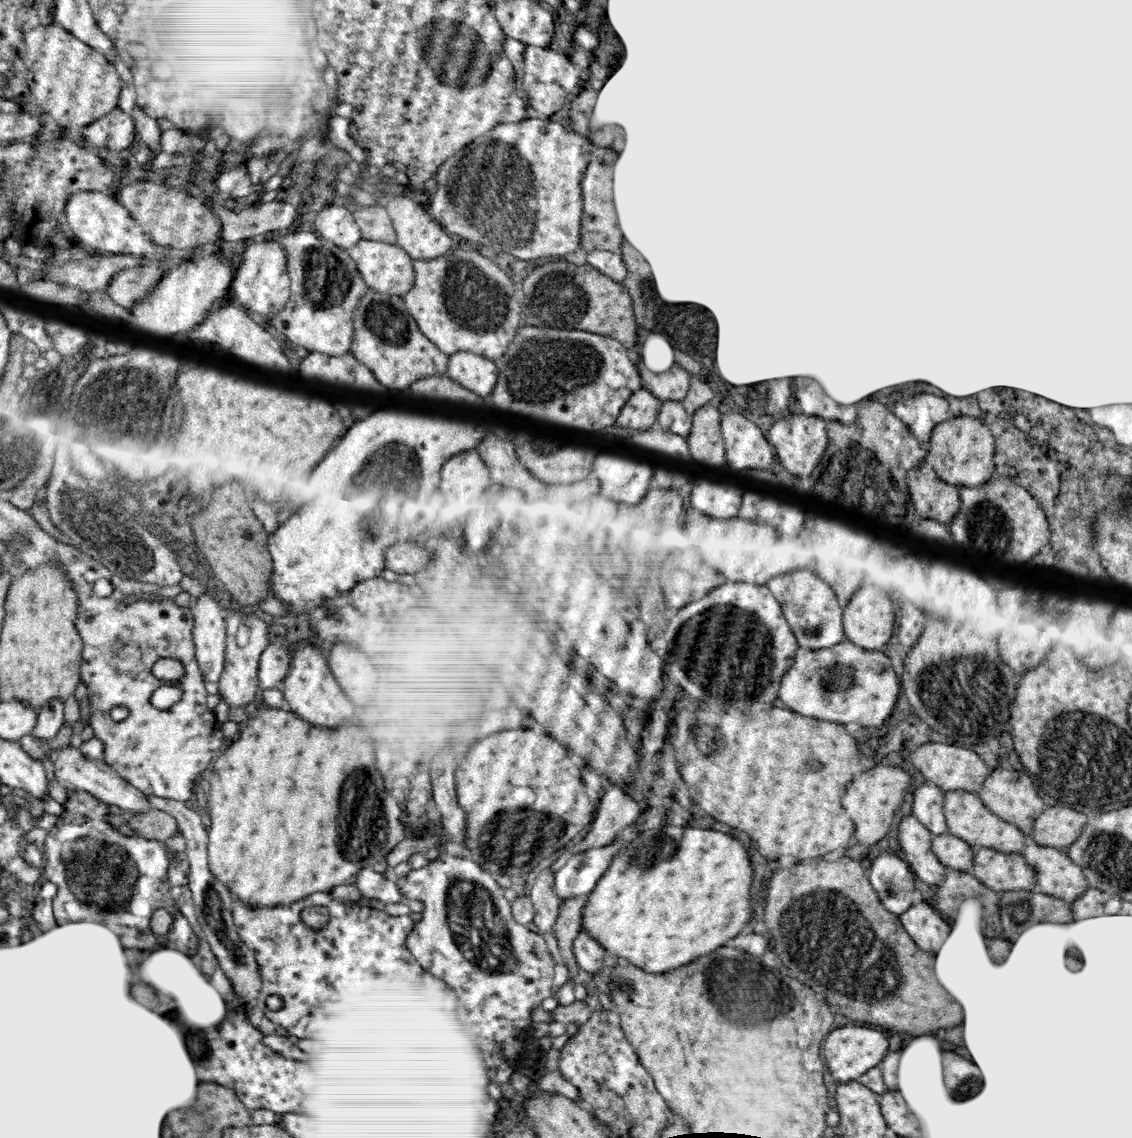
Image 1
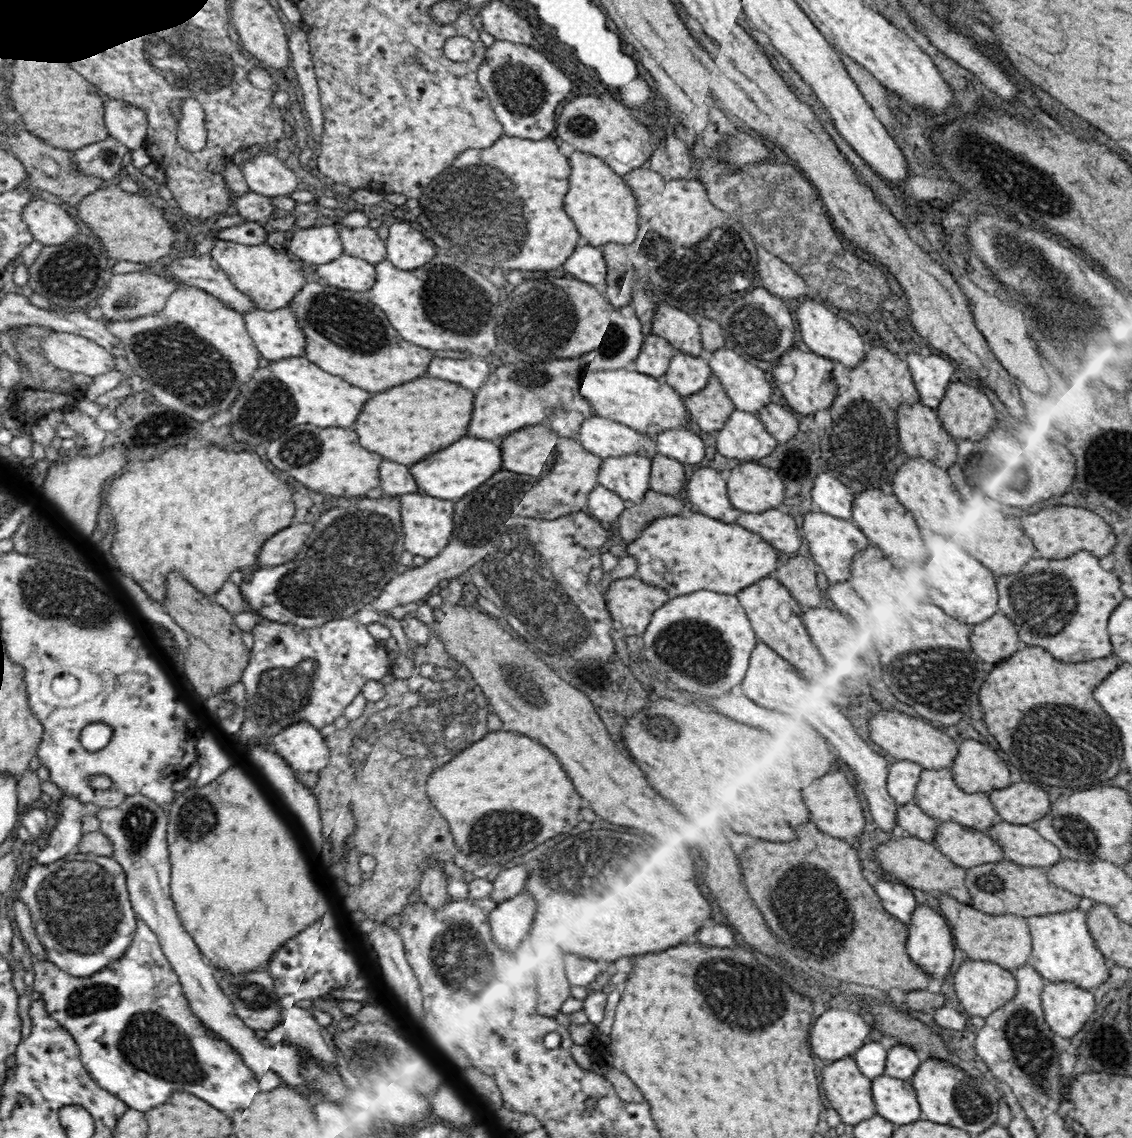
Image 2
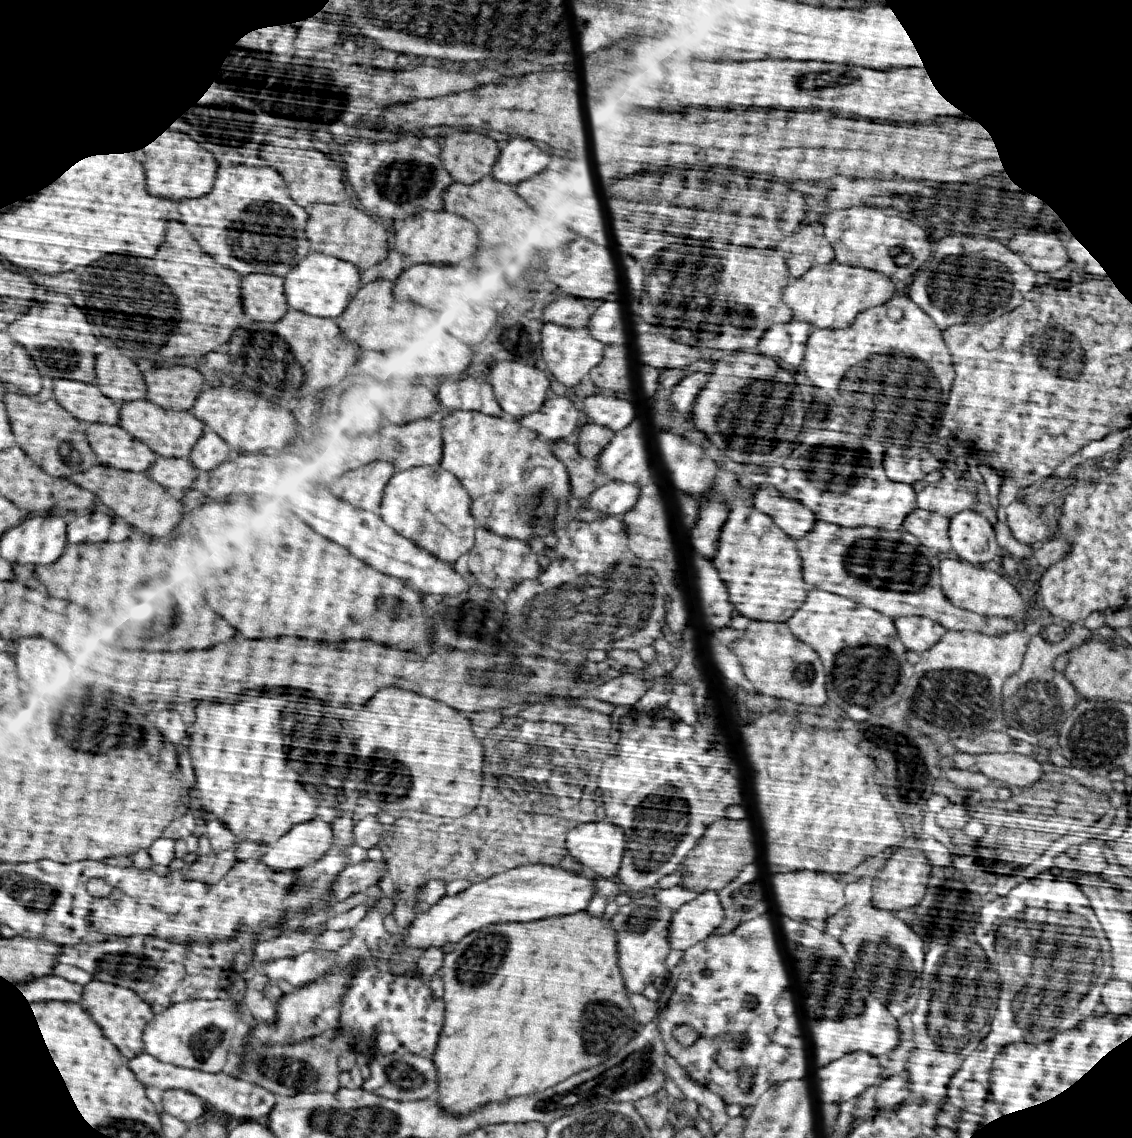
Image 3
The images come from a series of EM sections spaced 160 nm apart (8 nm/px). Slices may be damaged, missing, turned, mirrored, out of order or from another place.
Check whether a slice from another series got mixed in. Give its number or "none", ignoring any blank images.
none

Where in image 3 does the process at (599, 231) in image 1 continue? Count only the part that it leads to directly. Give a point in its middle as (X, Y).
(828, 297)

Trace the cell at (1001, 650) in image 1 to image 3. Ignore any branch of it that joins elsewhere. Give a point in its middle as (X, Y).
(263, 297)

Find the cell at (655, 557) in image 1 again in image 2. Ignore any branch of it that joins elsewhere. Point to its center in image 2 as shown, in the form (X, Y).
(635, 516)

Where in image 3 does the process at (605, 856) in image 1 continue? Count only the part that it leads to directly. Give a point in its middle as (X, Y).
(302, 845)

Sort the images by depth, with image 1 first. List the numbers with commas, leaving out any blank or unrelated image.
1, 2, 3

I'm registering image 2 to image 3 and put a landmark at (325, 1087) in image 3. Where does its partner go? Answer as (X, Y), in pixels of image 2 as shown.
(336, 1037)

